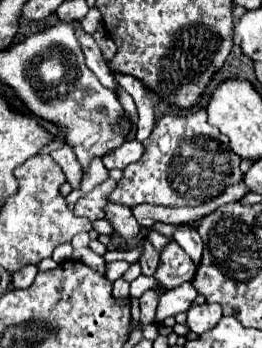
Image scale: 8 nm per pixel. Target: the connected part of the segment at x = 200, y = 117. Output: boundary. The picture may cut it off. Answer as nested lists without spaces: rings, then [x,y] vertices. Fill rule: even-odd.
[[[185,110],[163,116],[143,146],[145,152],[141,160],[123,170],[123,178],[111,192],[109,202],[123,206],[197,206],[197,202],[215,198],[225,186],[237,184],[243,178],[239,170],[241,158],[229,150],[227,138],[207,122],[205,110]],[[181,144],[191,144],[195,150],[191,158],[185,158],[177,166],[175,162],[181,156]]]

